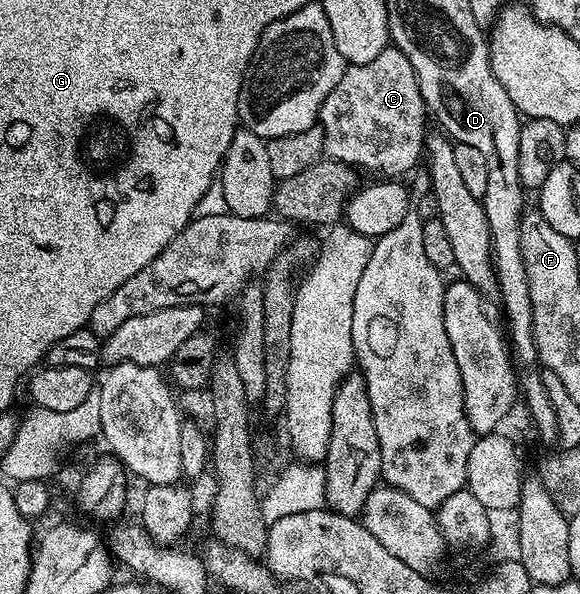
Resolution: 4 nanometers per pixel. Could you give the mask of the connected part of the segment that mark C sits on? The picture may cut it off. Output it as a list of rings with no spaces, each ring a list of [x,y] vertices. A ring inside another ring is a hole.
[[[394,45],[384,47],[372,61],[364,65],[349,64],[342,80],[331,90],[320,110],[319,126],[323,129],[324,152],[327,158],[348,166],[381,171],[381,176],[396,177],[411,172],[422,159],[424,137],[428,132],[428,110],[420,91],[417,75],[409,58]]]

